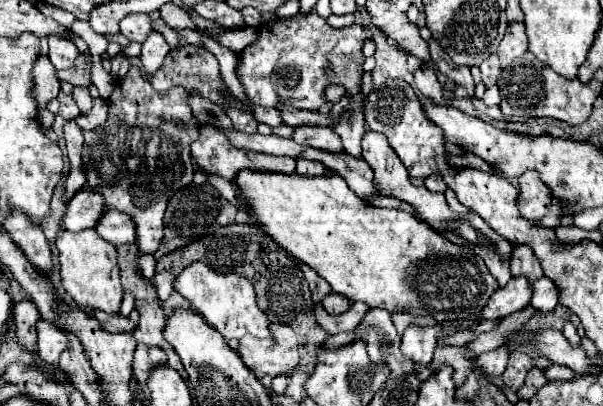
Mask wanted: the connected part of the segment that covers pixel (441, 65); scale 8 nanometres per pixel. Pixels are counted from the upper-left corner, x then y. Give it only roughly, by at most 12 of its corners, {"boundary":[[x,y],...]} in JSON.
{"boundary":[[442,60],[438,70],[454,84],[474,94],[474,80],[468,66],[456,66]]}

